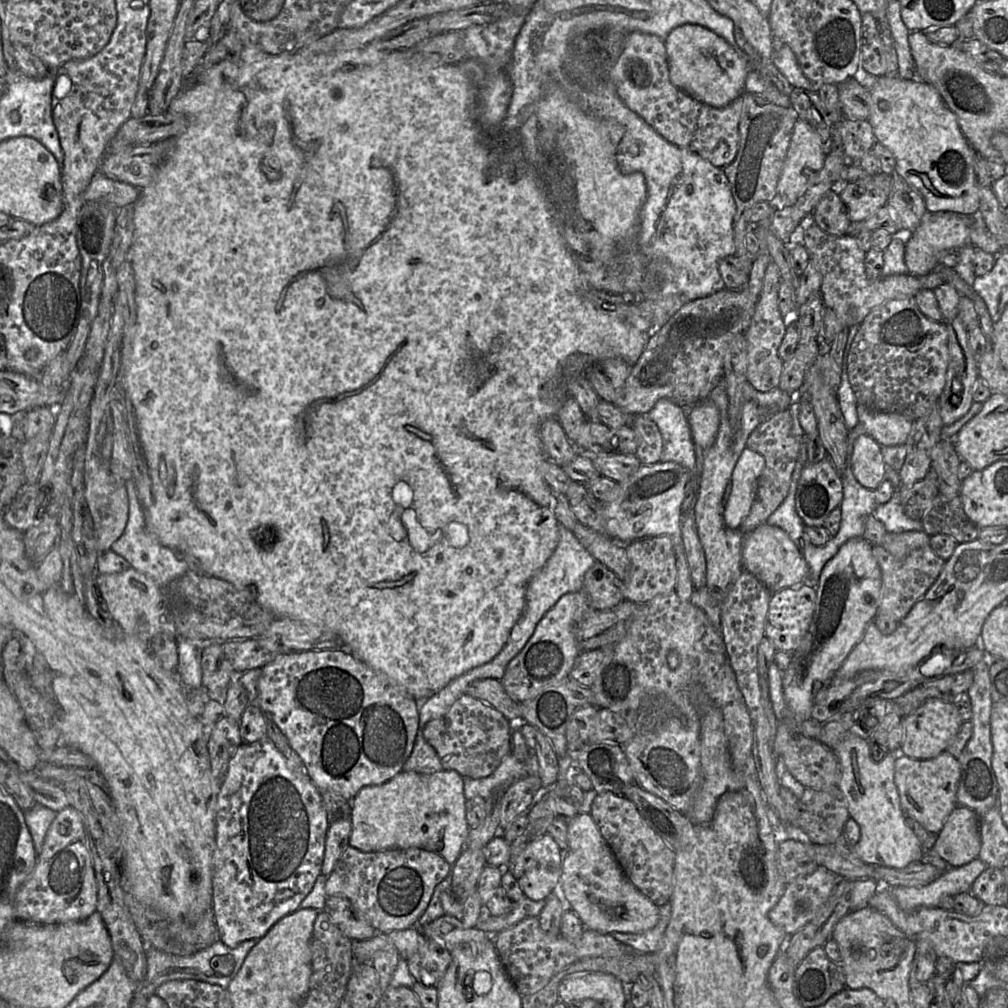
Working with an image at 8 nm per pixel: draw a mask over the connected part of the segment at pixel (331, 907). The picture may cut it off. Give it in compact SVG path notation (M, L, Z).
M343 896L327 897L324 910L340 931L352 941L371 939L377 934L369 919Z

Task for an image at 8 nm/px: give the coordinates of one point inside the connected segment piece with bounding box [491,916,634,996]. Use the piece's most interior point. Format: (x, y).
(531, 957)

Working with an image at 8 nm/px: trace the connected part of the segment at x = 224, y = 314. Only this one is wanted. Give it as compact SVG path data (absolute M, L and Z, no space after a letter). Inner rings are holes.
M371 43L371 44L369 44L369 45L367 45L367 46L365 46L365 47L363 47L363 48L359 48L359 49L353 49L353 50L348 50L348 51L338 51L338 52L332 52L332 53L320 53L320 52L314 52L314 51L312 51L312 50L311 50L311 49L309 49L309 48L308 48L308 46L306 46L306 47L304 47L304 48L302 48L302 49L300 49L300 50L299 50L299 51L297 51L297 52L296 52L296 53L284 53L284 54L279 54L279 55L271 55L271 54L268 54L268 53L266 53L266 52L263 52L263 51L262 51L262 50L260 50L260 49L258 49L258 48L256 48L256 47L247 47L247 46L244 46L244 45L243 45L243 47L242 47L242 50L241 50L241 52L240 52L240 56L239 56L239 60L231 60L231 59L224 59L224 60L222 60L222 61L220 61L220 62L219 62L219 63L217 63L217 64L215 64L215 65L213 65L213 66L211 66L211 67L209 67L209 68L207 68L207 69L201 69L201 68L200 68L200 66L199 66L199 67L198 67L198 68L197 68L197 69L196 69L196 70L195 70L195 71L194 71L194 72L193 72L193 73L192 73L192 74L191 74L191 75L190 75L190 76L187 76L187 77L185 77L185 78L184 78L184 86L183 86L183 87L182 87L182 89L181 89L181 90L180 90L180 91L179 91L179 93L178 93L178 94L177 94L177 95L176 95L176 96L175 96L175 98L174 98L174 99L173 99L173 100L172 100L172 101L171 101L171 103L170 103L170 105L169 105L169 108L168 108L168 112L171 112L171 113L175 113L175 114L180 114L180 115L183 115L183 116L185 116L185 117L186 117L186 118L187 118L187 119L188 119L188 121L189 121L189 124L188 124L188 126L187 126L187 127L186 127L186 129L185 129L185 130L184 130L184 131L183 131L183 132L181 132L181 133L180 133L180 134L178 134L178 135L177 135L177 136L175 136L175 137L172 137L172 138L168 138L168 139L166 139L166 140L165 140L165 142L166 142L166 143L167 143L167 151L166 151L166 154L165 154L165 156L164 156L164 157L163 157L163 159L162 159L162 161L161 161L161 163L160 163L160 165L159 165L159 169L158 169L158 173L157 173L157 175L156 175L156 177L155 177L155 179L154 179L154 180L153 180L153 181L152 181L152 182L151 182L151 184L149 184L149 185L148 185L148 186L146 186L146 187L144 187L144 188L142 188L142 189L141 189L141 190L140 190L140 193L139 193L139 196L138 196L138 198L137 198L137 200L136 200L136 201L135 201L135 202L134 202L134 204L133 204L133 205L132 205L132 224L133 224L133 234L132 234L132 240L131 240L131 245L130 245L130 247L129 247L129 250L128 250L128 259L129 259L129 262L130 262L130 264L131 264L131 267L132 267L132 270L133 270L133 275L134 275L134 282L135 282L135 292L134 292L134 302L135 302L135 307L136 307L136 321L135 321L135 330L134 330L134 333L133 333L133 336L132 336L132 338L131 338L131 339L129 339L129 338L127 338L127 339L126 339L126 340L125 340L125 341L123 341L123 343L122 343L122 347L121 347L121 357L120 357L120 375L121 375L121 380L122 380L122 382L123 382L123 385L124 385L124 388L125 388L125 390L126 390L126 392L127 392L127 394L128 394L128 396L129 396L129 399L130 399L130 401L131 401L131 403L132 403L132 406L133 406L133 411L134 411L134 414L135 414L135 421L136 421L136 432L137 432L137 436L138 436L138 443L139 443L139 445L140 445L140 447L141 447L141 451L142 451L142 454L143 454L143 456L144 456L144 459L145 459L145 461L146 461L146 464L147 464L147 468L148 468L148 472L149 472L149 476L150 476L150 478L151 478L151 496L152 496L152 501L151 501L151 504L150 504L150 505L149 505L149 506L147 506L147 507L146 507L146 508L144 508L144 516L145 516L145 524L146 524L146 529L147 529L147 531L148 531L148 532L149 532L149 533L150 533L150 534L151 534L151 535L153 535L153 536L154 536L154 537L155 537L155 538L156 538L156 539L157 539L157 540L158 540L158 541L159 541L159 543L161 543L161 544L162 544L162 545L163 545L163 546L165 546L165 547L168 547L168 548L170 548L170 549L172 549L172 550L174 550L174 551L175 551L175 552L176 552L176 553L177 553L177 554L178 554L178 555L180 555L180 556L189 556L189 557L191 557L191 558L193 558L193 559L195 559L195 560L196 560L196 561L197 561L197 562L198 562L198 563L199 563L199 565L200 565L200 567L201 567L201 569L202 569L202 571L203 571L203 573L204 573L204 574L205 574L205 576L212 576L212 577L215 577L215 578L219 578L219 579L222 579L222 580L225 580L225 581L227 581L227 582L229 582L229 583L231 583L231 584L233 584L233 585L234 585L234 586L235 586L235 587L237 587L237 588L239 588L239 589L244 589L244 588L254 588L254 589L255 589L255 591L256 591L256 598L257 598L257 602L258 602L258 603L259 603L259 604L260 604L260 605L261 605L261 606L262 606L262 607L263 607L263 608L264 608L264 609L266 609L266 610L267 610L267 611L269 611L269 612L270 612L270 613L272 613L272 614L273 614L273 615L274 615L274 616L275 616L275 617L276 617L276 618L283 618L283 617L285 617L285 618L289 618L289 619L293 619L293 620L299 620L299 621L303 621L303 622L306 622L306 623L310 623L310 624L313 624L313 625L316 625L316 626L318 626L318 627L320 627L320 628L322 628L322 629L324 629L324 630L326 630L326 631L330 631L330 632L332 632L332 633L334 633L334 634L336 634L336 635L337 635L337 636L338 636L338 637L339 637L339 638L340 638L340 640L341 640L341 642L342 642L342 645L343 645L343 648L345 648L345 649L346 649L346 650L348 650L348 651L350 651L350 652L351 652L351 653L352 653L352 654L353 654L353 655L355 655L355 656L356 656L356 657L357 657L357 658L358 658L358 659L360 659L360 660L361 660L361 661L363 661L363 662L364 662L364 663L365 663L365 664L367 664L367 665L368 665L368 666L369 666L369 667L370 667L370 668L372 668L372 669L373 669L373 670L374 670L374 671L376 671L376 672L377 672L377 673L379 673L379 674L381 674L381 675L382 675L382 676L384 676L384 677L385 677L385 678L387 678L387 679L388 679L388 680L389 680L389 681L390 681L390 682L392 682L392 683L393 683L393 684L394 684L394 685L395 685L395 686L396 686L396 687L398 687L398 688L400 688L400 689L402 689L402 690L404 690L404 691L405 691L405 692L406 692L406 693L408 693L408 694L409 694L409 695L411 695L411 696L412 696L412 697L413 697L413 698L414 698L414 699L416 699L416 700L425 700L425 699L427 699L427 698L429 698L429 697L431 697L431 696L432 696L432 695L434 695L434 694L435 694L435 693L437 693L437 692L438 692L438 691L440 691L440 690L441 690L441 689L443 689L443 688L444 688L444 687L445 687L445 686L446 686L446 685L447 685L447 684L448 684L448 683L449 683L449 682L450 682L450 681L452 681L452 680L453 680L453 679L455 679L455 678L457 678L457 677L459 677L459 676L461 676L461 675L462 675L462 674L464 674L464 673L466 673L466 672L468 672L468 671L469 671L469 670L471 670L471 669L473 669L473 668L475 668L475 667L477 667L477 666L480 666L480 665L483 665L483 664L485 664L485 663L488 663L488 662L489 662L489 661L491 661L491 660L492 660L492 659L493 659L493 658L494 658L494 657L495 657L495 656L496 656L496 655L497 655L497 654L498 654L498 653L499 653L499 652L500 652L500 651L501 651L501 650L502 650L502 648L503 648L503 647L504 647L504 645L505 645L505 644L506 644L506 642L507 642L507 640L508 640L508 638L509 638L509 635L510 635L510 631L511 631L511 629L512 629L512 628L513 628L513 626L514 626L514 625L515 625L515 624L516 624L516 622L517 622L517 621L518 621L518 620L519 620L519 618L520 618L520 617L521 617L521 615L522 615L522 614L523 614L523 611L524 611L524 608L525 608L525 603L526 603L526 590L527 590L527 586L528 586L528 584L529 584L529 582L530 582L530 580L531 580L531 579L532 579L532 578L533 578L533 577L534 577L534 576L535 576L535 574L536 574L536 573L537 573L537 572L538 572L538 571L539 571L539 570L540 570L540 569L541 569L541 568L542 568L542 567L543 567L543 566L544 566L544 565L545 565L545 563L546 563L546 562L547 562L547 560L548 560L548 559L549 559L549 558L550 558L550 556L551 556L551 555L552 555L552 553L553 553L553 552L554 552L554 550L555 550L555 548L556 548L556 546L557 546L557 544L558 544L558 539L559 539L559 535L558 535L558 525L559 525L559 523L558 523L558 521L557 521L557 520L556 520L556 517L555 517L555 515L554 515L554 512L553 512L553 509L552 509L552 502L551 502L551 498L550 498L550 489L551 489L551 488L550 488L550 487L549 487L549 486L548 486L548 484L547 484L547 483L546 483L546 482L545 482L545 481L544 481L544 479L543 479L543 477L542 477L542 475L541 475L541 473L540 473L540 471L539 471L539 464L540 464L540 463L541 463L541 462L542 462L542 461L543 461L543 460L544 460L544 459L545 459L545 458L546 458L546 454L545 454L545 452L544 452L544 448L543 448L543 445L542 445L542 441L541 441L541 438L540 438L540 433L539 433L539 428L540 428L540 426L541 426L541 424L542 424L542 423L543 423L543 422L544 422L544 421L545 421L545 420L546 420L546 419L548 419L548 418L551 418L551 417L556 417L556 415L557 415L557 413L558 413L558 411L559 411L559 410L560 410L560 408L561 408L561 407L562 407L562 406L563 406L563 404L564 404L564 402L565 402L565 401L566 401L566 399L567 399L567 398L569 398L569 397L571 397L571 396L570 396L570 393L569 393L569 385L570 385L570 383L571 383L571 382L572 382L572 381L573 381L573 380L574 380L574 379L575 379L575 378L576 378L576 377L578 377L578 376L586 376L586 373L587 373L587 372L588 372L588 370L589 370L589 369L590 369L590 368L591 368L591 367L592 367L592 366L594 366L594 365L595 365L595 364L597 364L597 363L599 363L599 362L600 362L600 361L602 361L602 360L605 360L605 359L608 359L608 358L620 358L620 359L622 359L622 360L624 360L624 361L625 361L625 362L626 362L626 363L628 363L628 364L629 364L629 365L630 365L630 366L633 366L633 365L634 365L634 364L635 364L635 363L636 363L636 362L637 362L637 361L638 361L638 359L639 359L639 357L640 357L640 356L641 356L641 354L642 354L642 352L643 352L643 350L644 350L644 348L645 348L645 346L646 346L646 343L647 343L647 340L648 340L648 336L649 336L649 335L648 335L648 333L647 333L647 331L642 331L642 330L640 330L640 329L638 329L638 328L637 328L637 327L635 327L635 326L633 326L633 325L631 325L631 324L630 324L630 323L629 323L629 322L628 322L628 321L627 321L627 319L626 319L626 315L625 315L625 311L624 311L624 310L622 310L622 309L621 309L621 308L620 308L620 306L615 306L615 308L611 308L611 309L605 309L605 308L603 308L603 307L601 307L601 306L598 306L598 305L597 305L597 304L595 304L595 303L594 303L594 302L592 302L592 301L591 301L591 300L590 300L590 299L589 299L589 298L588 298L588 297L587 297L587 292L588 292L588 291L590 291L590 290L593 290L593 289L595 289L595 288L593 288L593 287L592 287L592 286L591 286L591 285L590 285L590 284L589 284L589 282L588 282L588 281L587 281L587 279L586 279L586 278L585 278L585 276L584 276L584 275L583 275L583 274L582 274L582 273L581 273L581 271L580 271L580 269L579 269L579 267L578 267L578 265L577 265L577 263L576 263L576 261L575 261L575 259L574 259L574 257L573 257L573 254L572 254L572 252L571 252L571 250L570 250L570 249L569 249L569 247L568 247L568 244L567 244L567 242L566 242L566 240L565 240L565 236L564 236L564 222L563 222L563 221L562 221L562 220L561 220L561 219L560 219L560 218L559 218L559 216L558 216L558 214L557 214L557 212L556 212L556 210L555 210L555 204L554 204L554 203L552 203L552 202L551 202L551 200L550 200L550 198L549 198L549 196L548 196L548 193L547 193L547 192L546 192L546 190L545 190L545 188L544 188L544 186L543 186L543 184L542 184L542 182L541 182L541 180L540 180L540 179L539 179L539 177L538 177L538 176L537 176L537 175L536 175L536 173L535 173L535 170L533 170L533 171L532 171L532 172L531 172L531 171L530 171L530 169L529 169L529 166L527 166L527 164L526 164L526 163L525 163L525 161L524 161L524 160L523 160L523 159L522 159L522 157L521 157L521 154L518 154L518 153L519 153L519 152L520 152L520 145L519 145L519 144L518 144L518 142L517 142L517 140L516 140L516 139L515 139L515 145L512 145L512 146L511 146L511 147L510 147L510 148L508 148L508 147L507 147L507 141L508 141L508 138L509 138L509 137L507 137L507 136L504 136L504 138L503 138L503 139L501 139L501 140L494 140L494 139L489 139L489 138L488 138L488 137L486 137L486 136L485 136L485 135L484 135L484 134L483 134L483 132L482 132L482 130L481 130L481 129L480 129L480 126L479 126L479 124L478 124L478 122L477 122L477 119L476 119L476 113L475 113L475 109L476 109L476 103L477 103L477 97L478 97L478 90L479 90L479 88L478 88L478 86L477 86L477 85L476 85L476 83L475 83L475 82L474 82L474 80L473 80L473 79L472 79L472 78L471 78L471 77L469 77L469 76L468 76L468 75L467 75L467 74L466 74L466 73L465 73L465 72L464 72L464 71L463 71L463 70L462 70L462 69L461 69L461 68L460 68L460 67L459 67L459 66L458 66L458 65L456 65L456 64L445 64L445 63L443 63L443 62L441 62L441 61L440 61L440 60L434 60L434 59L433 59L433 58L432 58L432 57L429 57L429 56L424 56L424 55L423 55L423 54L422 54L422 53L420 53L420 52L418 52L418 51L415 51L415 49L407 49L407 50L387 50L387 49L382 49L382 47L380 47L380 46L376 46L376 45L373 45L373 44L372 44L372 43Z

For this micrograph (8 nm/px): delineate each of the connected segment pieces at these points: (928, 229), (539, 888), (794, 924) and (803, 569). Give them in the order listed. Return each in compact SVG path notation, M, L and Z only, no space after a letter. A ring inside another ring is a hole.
M928 212L923 216L919 226L905 240L904 261L908 274L921 277L933 272L940 265L941 253L958 251L969 243L971 217L953 213Z
M544 834L529 843L511 864L511 871L524 895L545 900L558 892L563 852L554 839Z
M824 867L796 878L787 884L768 918L787 936L793 935L815 917L840 880Z
M763 523L753 531L745 533L742 561L743 567L755 575L772 593L809 583L809 566L806 560L789 535L777 526Z

